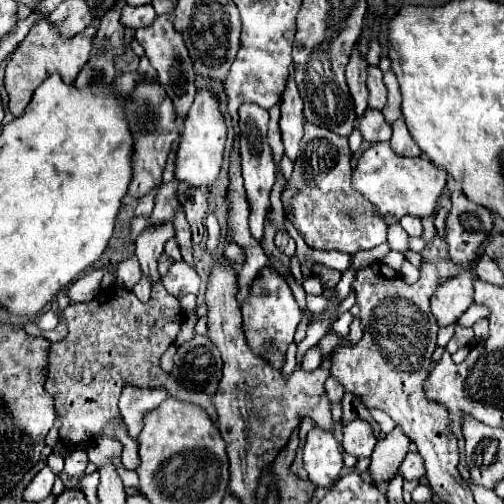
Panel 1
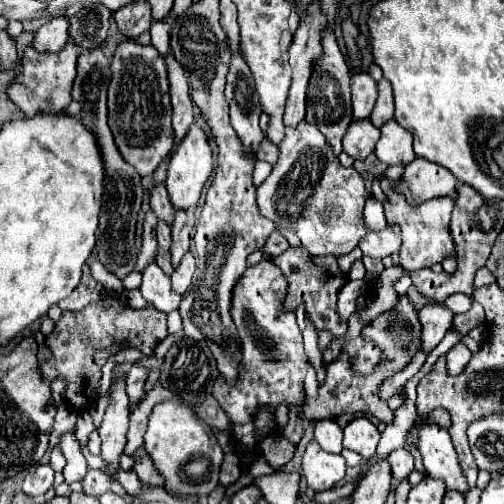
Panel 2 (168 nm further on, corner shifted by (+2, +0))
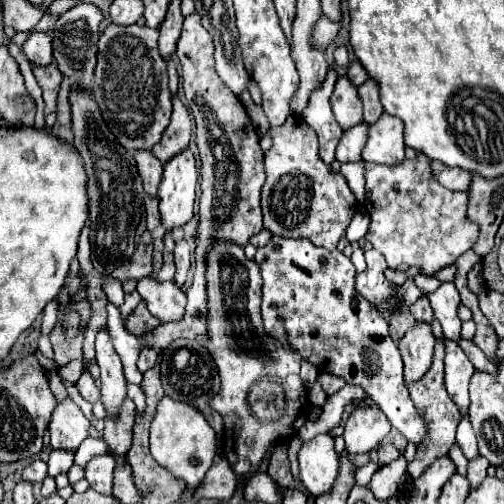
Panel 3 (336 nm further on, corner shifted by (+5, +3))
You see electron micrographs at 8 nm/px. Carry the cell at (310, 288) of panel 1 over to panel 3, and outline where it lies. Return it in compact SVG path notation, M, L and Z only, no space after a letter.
M273 236L273 240L259 248L255 254L255 262L259 264L261 278L263 278L263 302L261 302L261 318L267 334L273 340L281 342L285 348L293 348L301 354L303 360L309 360L321 372L335 374L343 378L347 384L361 386L367 396L381 408L387 416L391 426L395 426L407 440L421 444L427 436L427 426L423 418L417 414L407 384L403 380L403 362L395 340L391 338L389 324L381 312L375 310L363 296L359 296L355 288L355 266L353 262L339 250L325 250L313 246L309 240L295 240L295 238L281 238Z

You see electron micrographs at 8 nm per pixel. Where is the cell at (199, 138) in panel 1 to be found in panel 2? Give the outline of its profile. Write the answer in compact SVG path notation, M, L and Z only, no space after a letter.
M194 121L190 125L190 131L186 133L186 137L180 141L180 145L176 147L174 155L170 157L168 163L168 177L166 177L166 189L170 195L170 201L176 209L192 209L196 207L200 193L208 181L208 177L214 171L214 157L212 157L212 149L208 143L208 135L204 133L204 129Z

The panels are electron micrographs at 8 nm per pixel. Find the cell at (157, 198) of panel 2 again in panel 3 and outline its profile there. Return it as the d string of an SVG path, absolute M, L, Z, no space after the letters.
M143 150L143 152L133 152L133 158L137 162L137 170L139 176L143 180L143 188L149 196L157 196L157 186L161 182L161 174L163 174L163 164L153 156L151 150Z

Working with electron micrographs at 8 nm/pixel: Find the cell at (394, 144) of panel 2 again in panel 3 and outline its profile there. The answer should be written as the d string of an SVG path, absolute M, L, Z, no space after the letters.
M383 114L369 126L369 140L363 148L363 160L395 166L405 160L403 122L391 114Z

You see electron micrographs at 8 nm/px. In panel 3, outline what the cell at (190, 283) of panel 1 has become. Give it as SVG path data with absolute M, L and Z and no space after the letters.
M185 240L175 242L175 266L177 266L177 274L175 274L175 284L181 288L185 284L187 272L189 272L189 264L191 264L191 254L189 254L189 244Z

